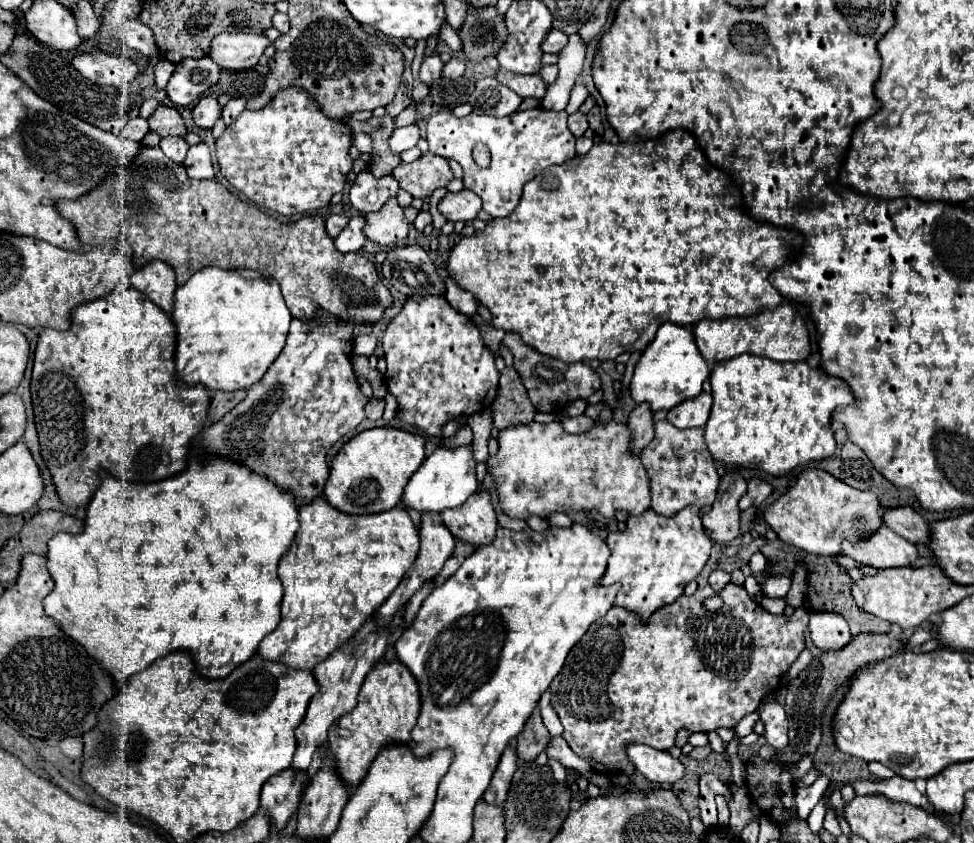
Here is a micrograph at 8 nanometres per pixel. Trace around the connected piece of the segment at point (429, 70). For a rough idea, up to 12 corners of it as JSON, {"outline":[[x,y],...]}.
{"outline":[[438,54],[422,62],[420,78],[428,86],[440,78],[442,60]]}

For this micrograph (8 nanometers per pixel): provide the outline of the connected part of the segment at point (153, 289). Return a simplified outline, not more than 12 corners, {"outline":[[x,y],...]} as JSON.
{"outline":[[154,260],[130,282],[166,314],[172,312],[176,272]]}

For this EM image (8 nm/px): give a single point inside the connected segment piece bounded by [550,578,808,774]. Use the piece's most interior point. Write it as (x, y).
(690, 669)

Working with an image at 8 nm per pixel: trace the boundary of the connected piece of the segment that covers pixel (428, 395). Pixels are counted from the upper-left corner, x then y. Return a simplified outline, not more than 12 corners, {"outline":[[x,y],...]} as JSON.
{"outline":[[410,296],[382,344],[398,416],[440,436],[500,372],[474,320]]}

